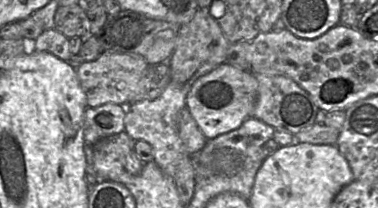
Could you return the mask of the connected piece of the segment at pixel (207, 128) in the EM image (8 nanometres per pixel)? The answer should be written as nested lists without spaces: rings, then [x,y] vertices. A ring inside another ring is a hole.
[[[225,62],[193,83],[186,96],[186,108],[204,136],[210,140],[238,128],[251,117],[257,92],[258,81],[254,74]]]

